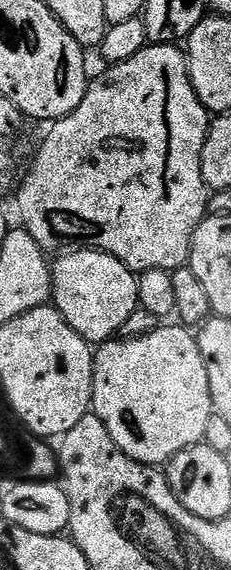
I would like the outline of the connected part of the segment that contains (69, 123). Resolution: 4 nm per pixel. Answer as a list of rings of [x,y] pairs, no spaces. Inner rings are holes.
[[[148,44],[133,59],[125,59],[125,63],[104,68],[99,78],[92,80],[85,91],[85,99],[81,99],[79,106],[67,117],[54,122],[47,133],[47,138],[39,145],[35,153],[35,162],[19,189],[19,217],[22,228],[27,230],[33,239],[45,251],[51,249],[62,250],[64,247],[86,247],[100,249],[103,253],[113,255],[121,263],[125,263],[136,274],[150,269],[165,269],[174,271],[184,268],[191,260],[191,244],[197,227],[208,216],[207,203],[209,190],[205,179],[201,175],[201,155],[205,147],[205,139],[209,128],[209,114],[207,109],[197,99],[195,88],[187,74],[187,59],[184,50],[179,45]]]

